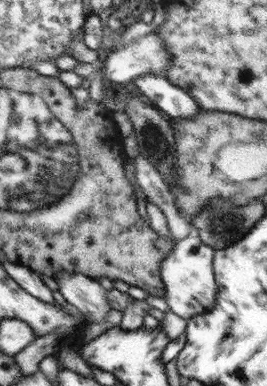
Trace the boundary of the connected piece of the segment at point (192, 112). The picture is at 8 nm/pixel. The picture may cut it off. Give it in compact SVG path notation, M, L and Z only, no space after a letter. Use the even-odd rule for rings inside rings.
M143 75L136 78L134 84L154 107L171 120L194 117L204 111L187 91L171 83L166 76Z

